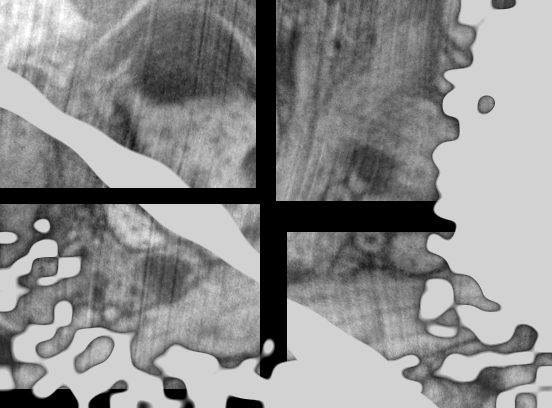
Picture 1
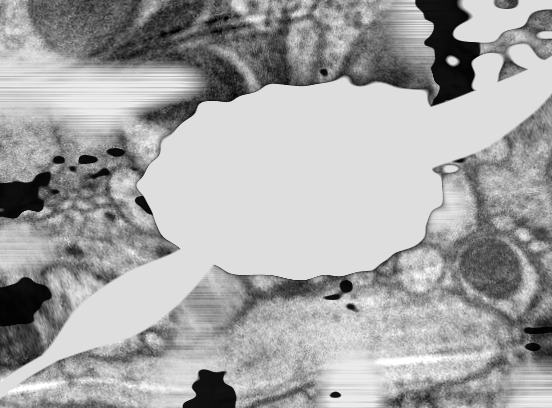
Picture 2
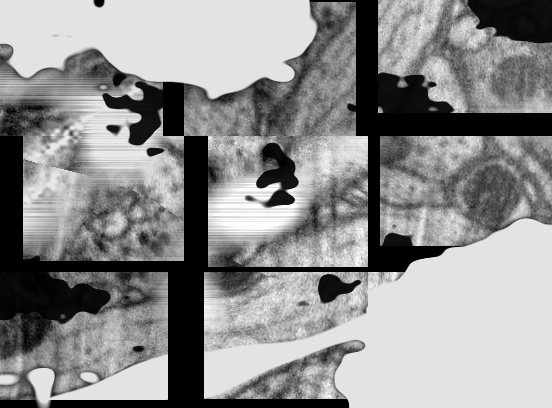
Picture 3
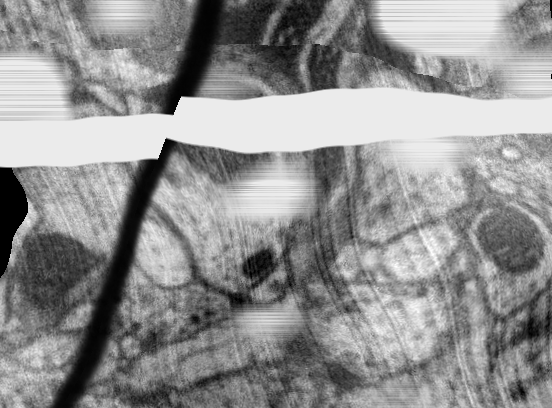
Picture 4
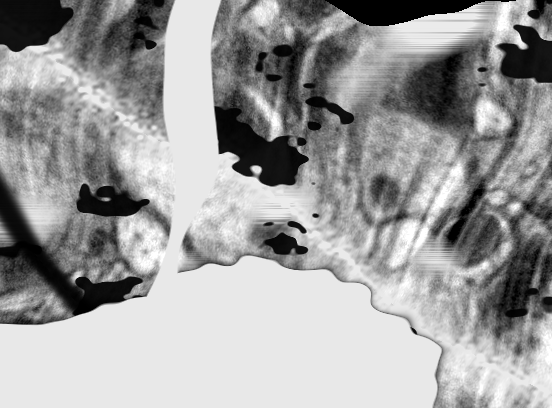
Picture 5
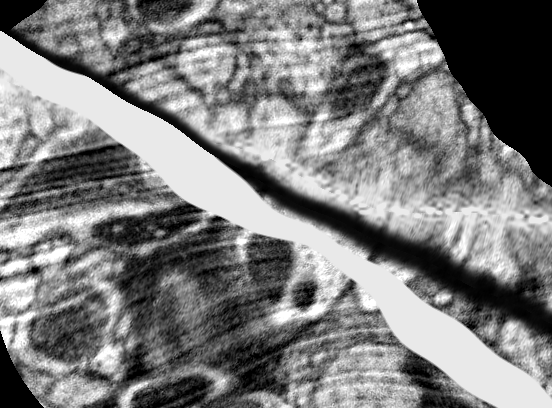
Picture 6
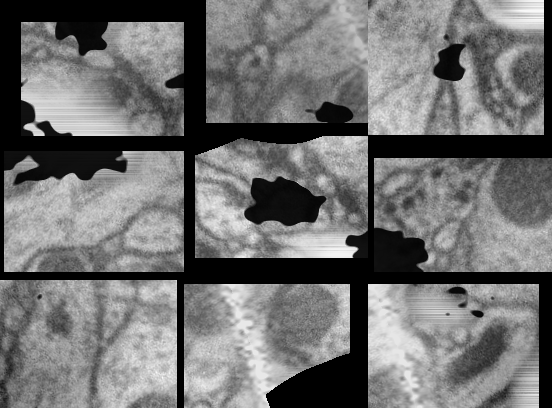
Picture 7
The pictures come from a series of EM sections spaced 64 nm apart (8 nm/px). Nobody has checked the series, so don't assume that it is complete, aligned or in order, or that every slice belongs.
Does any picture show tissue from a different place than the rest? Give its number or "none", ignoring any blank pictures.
none

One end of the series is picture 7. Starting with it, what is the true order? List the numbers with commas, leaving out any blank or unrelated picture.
7, 3, 1, 2, 5, 4, 6

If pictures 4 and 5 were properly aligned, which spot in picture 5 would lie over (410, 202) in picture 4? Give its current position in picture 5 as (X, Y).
(407, 189)

